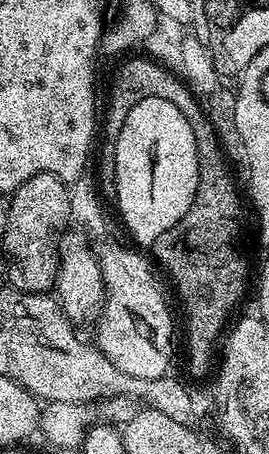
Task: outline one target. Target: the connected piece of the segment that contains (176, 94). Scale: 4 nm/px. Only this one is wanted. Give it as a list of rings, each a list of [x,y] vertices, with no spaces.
[[[149,56],[142,58],[125,57],[124,63],[120,66],[120,71],[116,74],[116,79],[112,82],[112,91],[108,94],[108,115],[102,118],[102,138],[104,143],[99,143],[100,167],[94,172],[95,177],[116,178],[116,141],[118,132],[122,132],[122,124],[126,124],[126,116],[130,116],[130,108],[150,96],[158,96],[170,100],[186,120],[190,120],[190,128],[194,128],[196,137],[196,147],[198,148],[198,192],[194,196],[194,204],[190,204],[190,212],[174,224],[154,244],[156,250],[155,261],[160,261],[159,269],[172,277],[172,282],[176,285],[176,290],[181,294],[180,302],[184,305],[184,318],[188,321],[188,370],[196,378],[204,378],[208,374],[208,369],[213,369],[212,349],[217,349],[226,327],[229,325],[228,317],[232,314],[232,309],[240,302],[240,297],[244,294],[244,289],[248,286],[248,258],[244,255],[244,206],[240,203],[240,190],[236,187],[236,178],[232,175],[232,170],[228,167],[228,162],[224,159],[225,151],[220,144],[220,137],[214,132],[214,128],[208,119],[208,111],[202,105],[201,99],[189,89],[189,85],[177,74],[173,74],[167,67],[163,66],[156,59]]]

